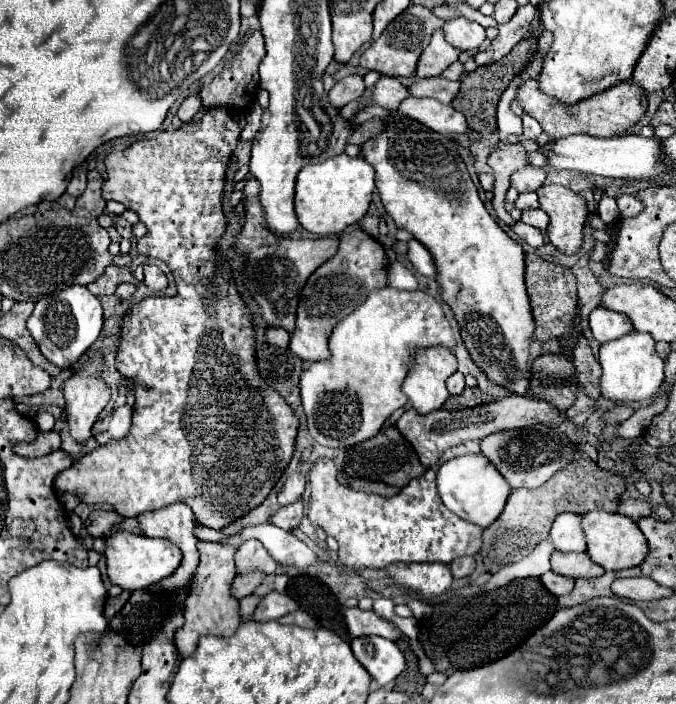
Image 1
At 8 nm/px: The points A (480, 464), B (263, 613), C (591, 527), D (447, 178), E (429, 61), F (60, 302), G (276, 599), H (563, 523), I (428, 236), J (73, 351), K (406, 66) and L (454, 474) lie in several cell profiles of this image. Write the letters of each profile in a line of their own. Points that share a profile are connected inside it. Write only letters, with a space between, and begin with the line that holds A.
A L
B G
C
D I
E
F J
H
K

